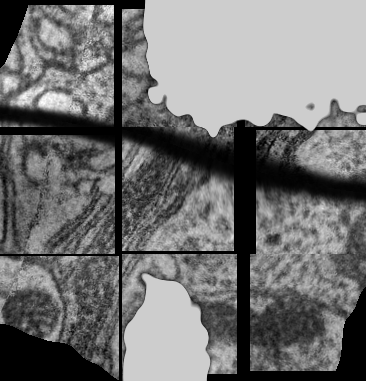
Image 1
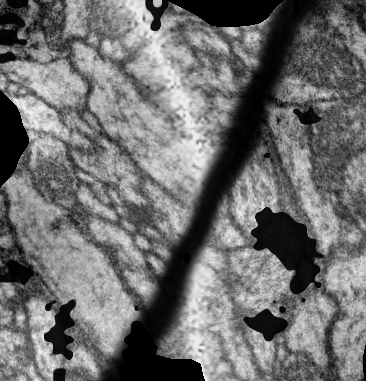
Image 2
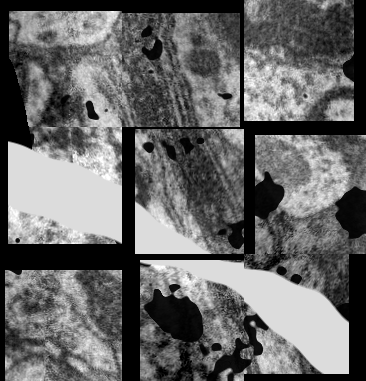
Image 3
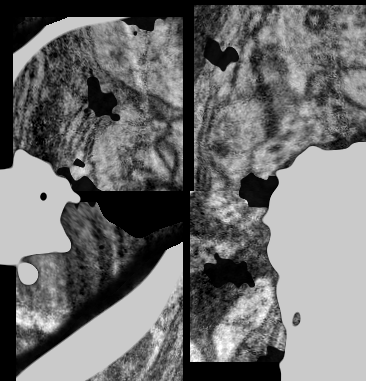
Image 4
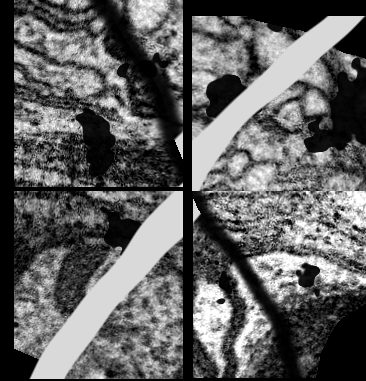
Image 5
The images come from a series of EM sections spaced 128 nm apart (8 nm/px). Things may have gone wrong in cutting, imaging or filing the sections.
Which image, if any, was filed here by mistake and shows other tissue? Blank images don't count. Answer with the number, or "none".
2

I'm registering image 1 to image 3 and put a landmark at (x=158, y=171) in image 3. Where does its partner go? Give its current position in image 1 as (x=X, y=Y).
(x=130, y=156)

